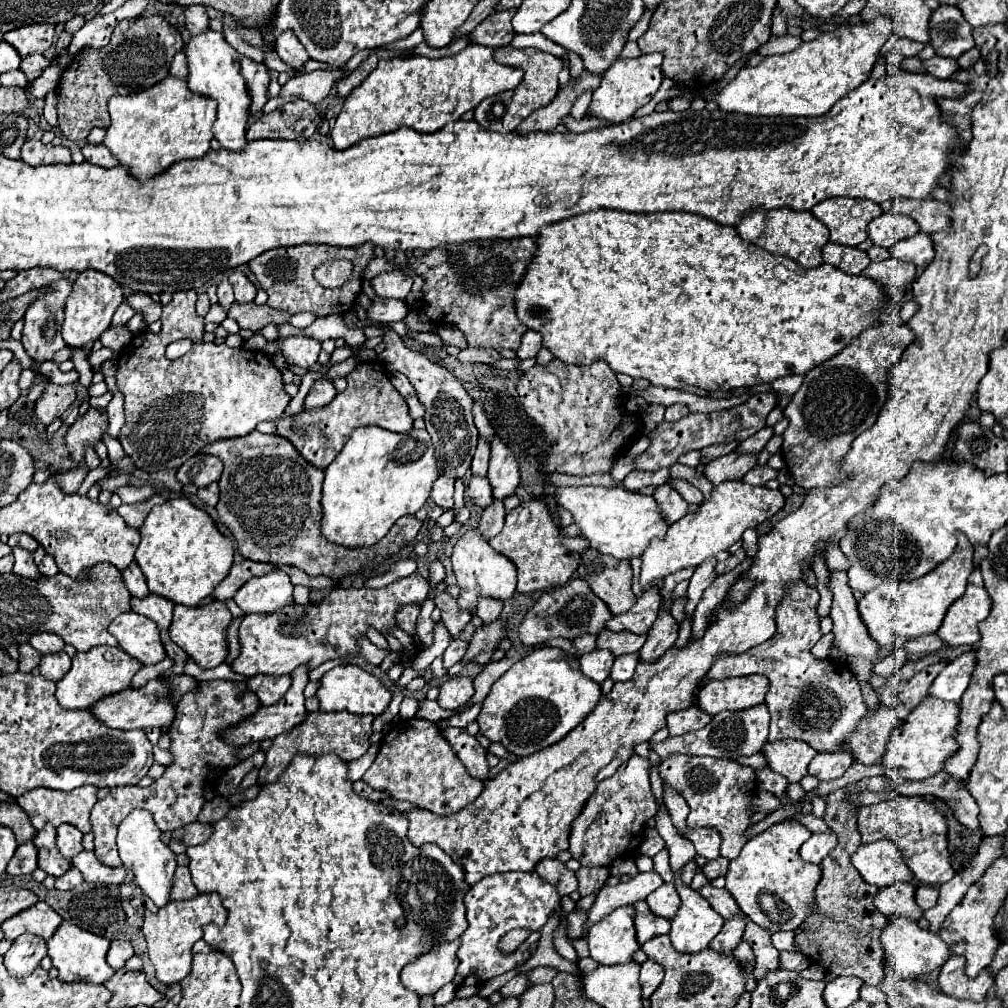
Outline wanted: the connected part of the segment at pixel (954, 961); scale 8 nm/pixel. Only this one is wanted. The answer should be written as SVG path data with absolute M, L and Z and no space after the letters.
M951 955L947 963L941 967L939 973L939 987L943 993L955 999L969 999L969 1001L983 1001L987 991L993 987L991 969L983 969L979 977L971 979L965 975L965 961L957 955Z

